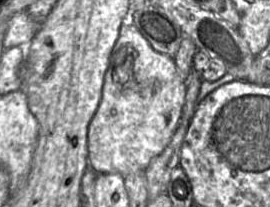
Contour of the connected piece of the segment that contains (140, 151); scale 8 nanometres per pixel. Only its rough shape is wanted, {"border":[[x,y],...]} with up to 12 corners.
{"border":[[122,25],[88,166],[123,177],[171,140],[186,82]]}

